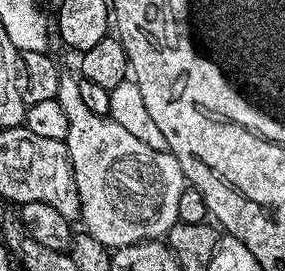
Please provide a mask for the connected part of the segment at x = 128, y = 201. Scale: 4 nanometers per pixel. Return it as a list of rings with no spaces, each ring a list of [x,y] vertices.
[[[60,76],[57,100],[69,119],[67,154],[75,172],[82,228],[90,237],[97,239],[97,243],[107,246],[111,251],[138,241],[162,238],[179,220],[179,204],[185,188],[185,178],[177,159],[167,149],[154,149],[149,147],[149,143],[141,143],[141,139],[125,131],[125,127],[112,121],[110,116],[102,117],[89,111],[89,107],[81,103],[79,81],[72,77]]]

